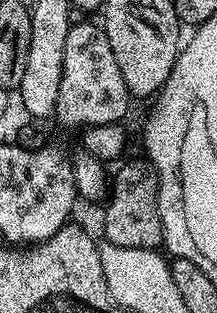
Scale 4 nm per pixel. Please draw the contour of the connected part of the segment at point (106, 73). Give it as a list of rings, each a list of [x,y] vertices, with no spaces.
[[[74,22],[67,33],[67,49],[63,49],[63,82],[59,85],[55,119],[65,127],[77,127],[76,129],[121,123],[129,111],[129,102],[131,96],[123,81],[123,73],[119,73],[119,61],[115,61],[115,52],[111,50],[111,41],[107,41],[104,26]]]

